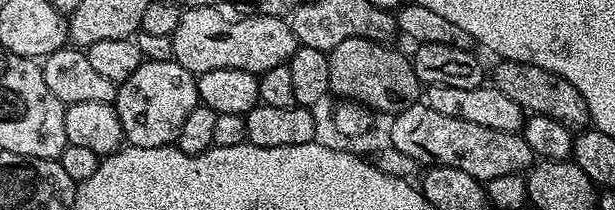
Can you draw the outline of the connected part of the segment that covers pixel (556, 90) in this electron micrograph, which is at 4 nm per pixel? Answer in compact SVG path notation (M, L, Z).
M503 59L495 64L492 85L500 89L500 93L512 97L512 101L516 101L516 105L520 105L523 112L552 117L552 121L560 121L560 125L575 133L590 123L588 104L584 102L584 97L580 97L580 89L564 81L564 77L548 73L548 69L540 69L540 65L528 65L511 59Z

